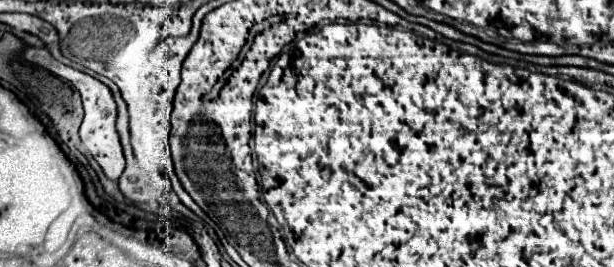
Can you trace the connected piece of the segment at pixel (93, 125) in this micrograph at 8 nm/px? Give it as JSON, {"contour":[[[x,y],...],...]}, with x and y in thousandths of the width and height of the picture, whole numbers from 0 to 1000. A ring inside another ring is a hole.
{"contour":[[[50,176],[44,191],[44,221],[50,236],[57,236],[57,243],[70,243],[77,266],[90,273],[93,288],[109,296],[132,348],[135,401],[138,401],[138,438],[135,438],[135,461],[132,461],[132,483],[129,483],[129,513],[132,513],[138,558],[151,581],[151,596],[168,633],[171,663],[178,663],[181,678],[191,678],[194,655],[204,633],[204,596],[200,596],[200,566],[197,566],[197,536],[194,536],[194,498],[191,498],[191,476],[187,476],[187,453],[191,453],[191,393],[184,378],[184,356],[181,356],[178,326],[168,318],[161,296],[142,281],[142,273],[132,273],[132,266],[125,266],[119,251],[103,243],[77,184],[57,184],[57,176]]]}

